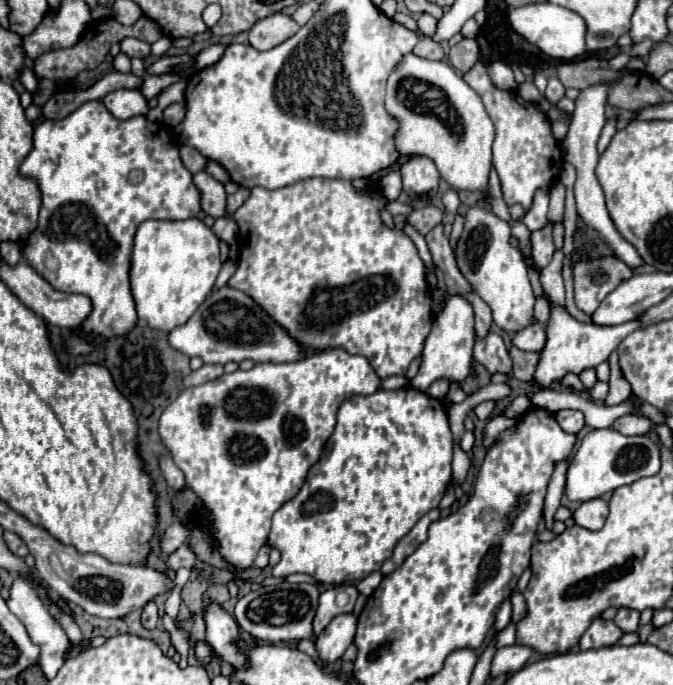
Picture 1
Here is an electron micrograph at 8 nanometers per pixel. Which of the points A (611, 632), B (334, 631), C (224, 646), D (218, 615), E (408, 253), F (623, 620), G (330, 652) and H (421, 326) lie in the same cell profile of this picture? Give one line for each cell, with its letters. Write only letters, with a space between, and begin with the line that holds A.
A
B G
C D
E H
F

